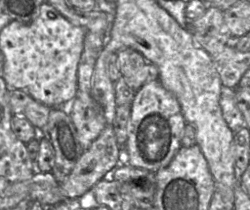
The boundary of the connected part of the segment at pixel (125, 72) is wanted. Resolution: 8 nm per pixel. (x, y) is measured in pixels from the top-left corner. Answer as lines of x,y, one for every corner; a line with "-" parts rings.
132,48
118,52
118,67
128,86
135,92
144,84
159,79
157,67

